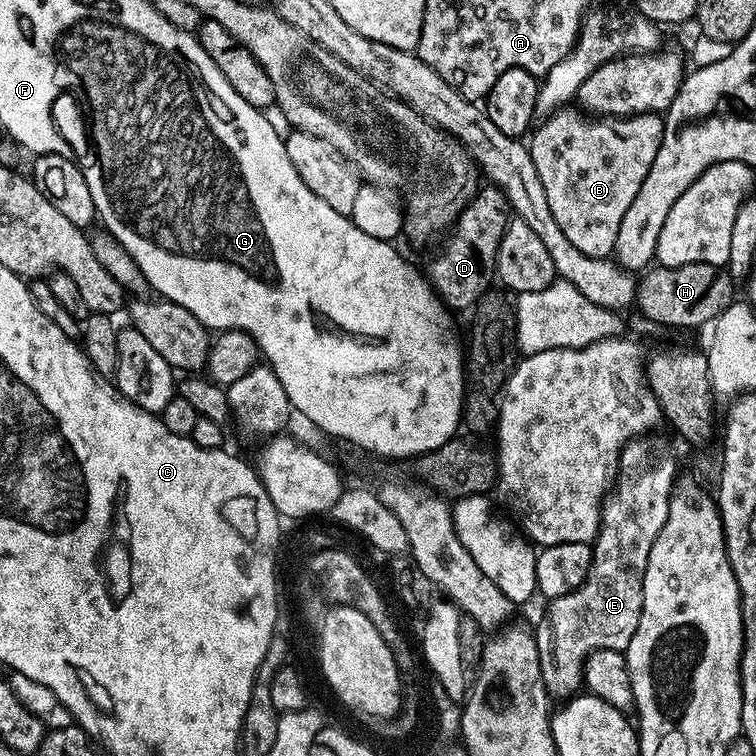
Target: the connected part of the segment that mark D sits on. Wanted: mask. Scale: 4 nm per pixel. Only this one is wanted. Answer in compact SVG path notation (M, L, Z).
M495 186L487 187L481 187L460 211L454 227L447 233L449 236L444 249L440 256L429 262L426 271L426 279L432 285L433 292L452 310L472 308L485 295L483 292L487 290L488 283L494 280L496 250L508 225L510 209L503 190Z

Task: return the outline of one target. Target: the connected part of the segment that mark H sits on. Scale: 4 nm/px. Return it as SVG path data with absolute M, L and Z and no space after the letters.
M687 264L677 268L652 266L639 277L635 307L640 308L646 319L668 328L708 326L722 314L722 310L733 304L732 287L732 277L727 271L718 271L715 264Z

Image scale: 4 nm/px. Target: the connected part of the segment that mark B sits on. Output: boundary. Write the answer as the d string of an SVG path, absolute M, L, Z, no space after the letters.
M564 106L552 112L541 128L531 133L532 161L538 170L538 178L542 178L550 214L554 214L554 222L562 226L562 234L566 234L582 254L608 258L613 255L622 217L630 210L630 202L634 202L634 194L638 194L654 162L654 154L658 154L660 139L664 137L664 121L655 112L623 118L589 118L583 111L571 112L570 109Z

